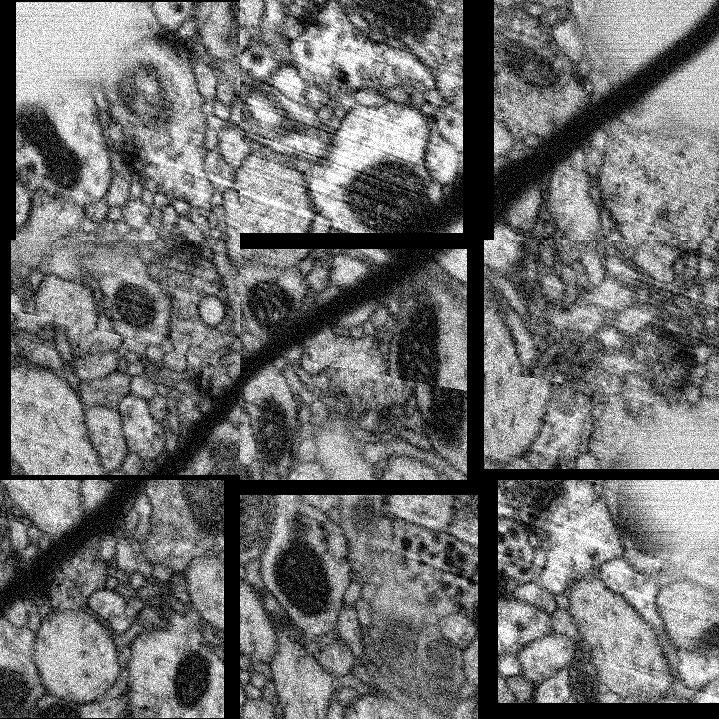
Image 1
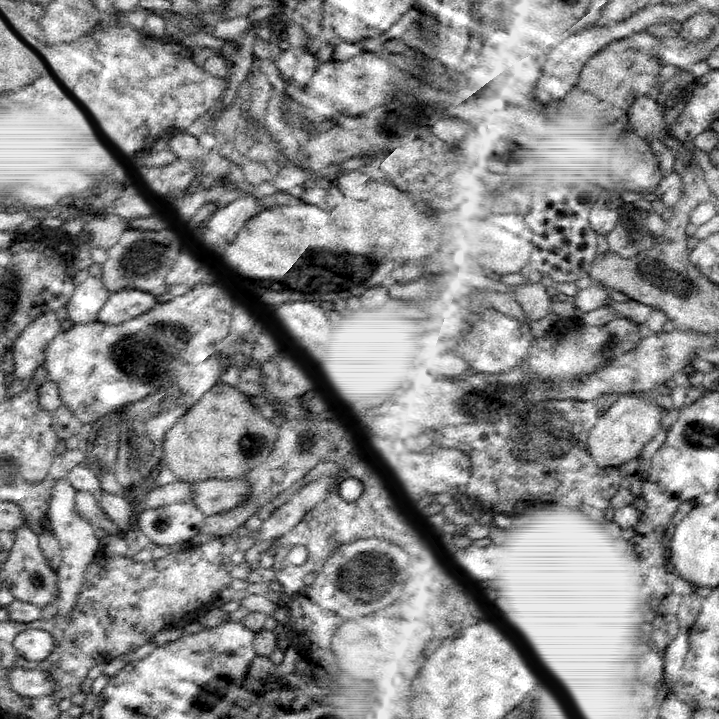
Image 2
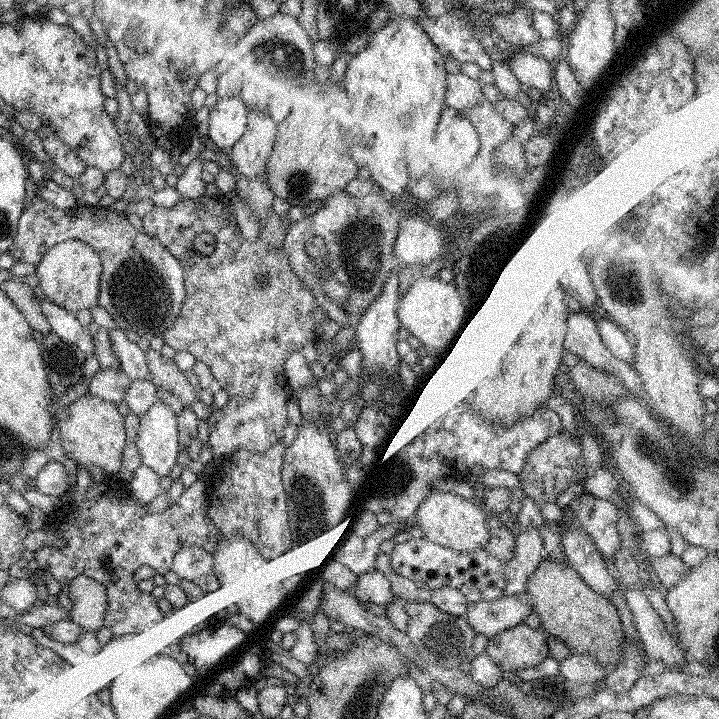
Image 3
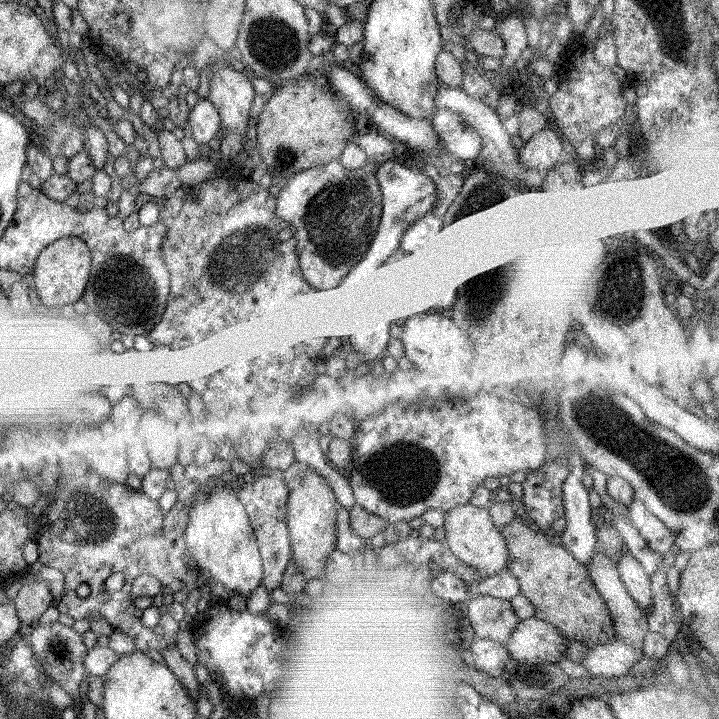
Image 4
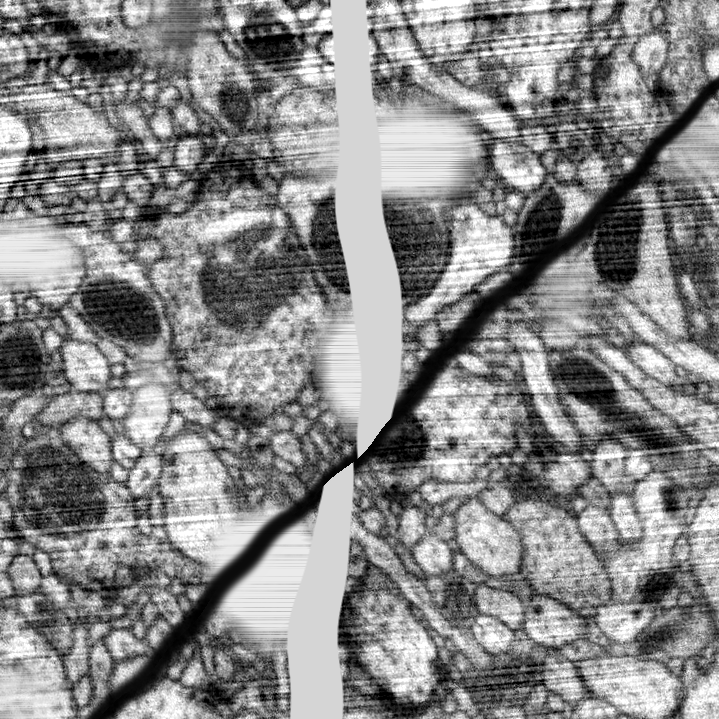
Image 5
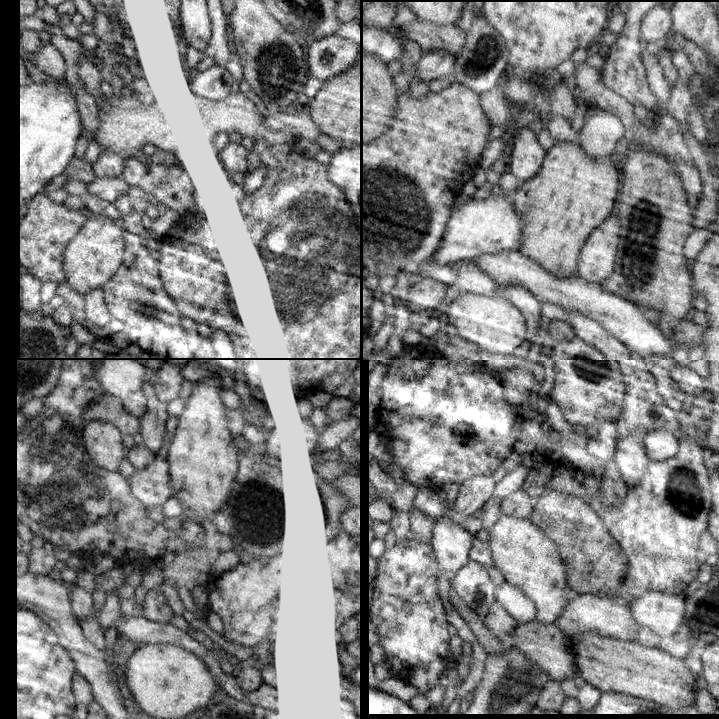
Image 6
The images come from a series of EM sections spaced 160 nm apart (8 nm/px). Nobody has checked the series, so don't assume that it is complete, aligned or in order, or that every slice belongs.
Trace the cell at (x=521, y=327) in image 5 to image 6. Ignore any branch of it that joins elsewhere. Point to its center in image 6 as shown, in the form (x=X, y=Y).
(x=531, y=307)

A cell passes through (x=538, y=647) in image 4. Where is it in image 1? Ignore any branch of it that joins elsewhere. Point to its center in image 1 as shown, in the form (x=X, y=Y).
(x=513, y=624)

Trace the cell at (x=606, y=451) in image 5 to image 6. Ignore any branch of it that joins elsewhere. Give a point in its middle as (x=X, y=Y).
(x=644, y=410)

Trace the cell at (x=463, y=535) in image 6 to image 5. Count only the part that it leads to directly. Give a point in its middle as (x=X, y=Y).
(x=433, y=556)

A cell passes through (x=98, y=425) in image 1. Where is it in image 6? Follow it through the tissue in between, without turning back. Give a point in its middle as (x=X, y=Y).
(x=104, y=443)

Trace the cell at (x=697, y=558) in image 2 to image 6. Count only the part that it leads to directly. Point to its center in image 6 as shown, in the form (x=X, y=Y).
(x=166, y=682)

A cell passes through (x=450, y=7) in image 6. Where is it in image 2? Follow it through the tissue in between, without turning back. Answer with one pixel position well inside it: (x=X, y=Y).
(x=100, y=369)

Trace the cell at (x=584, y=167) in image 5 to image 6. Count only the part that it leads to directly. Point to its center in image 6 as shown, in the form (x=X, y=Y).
(x=600, y=133)

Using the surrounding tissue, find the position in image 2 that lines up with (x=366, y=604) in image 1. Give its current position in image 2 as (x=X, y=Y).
(x=608, y=298)

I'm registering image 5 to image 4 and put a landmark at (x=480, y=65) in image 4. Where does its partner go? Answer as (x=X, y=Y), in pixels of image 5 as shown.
(x=515, y=88)

